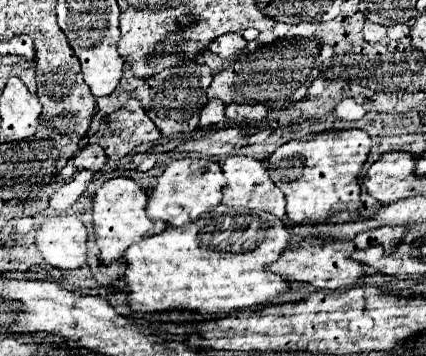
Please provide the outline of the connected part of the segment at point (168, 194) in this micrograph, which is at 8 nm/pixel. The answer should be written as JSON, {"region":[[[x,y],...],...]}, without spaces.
{"region":[[[204,157],[176,159],[158,177],[158,185],[150,193],[146,215],[150,219],[162,219],[170,225],[182,227],[186,223],[200,219],[204,213],[210,213],[220,203],[224,185],[226,185],[226,179],[216,161],[204,159]]]}

